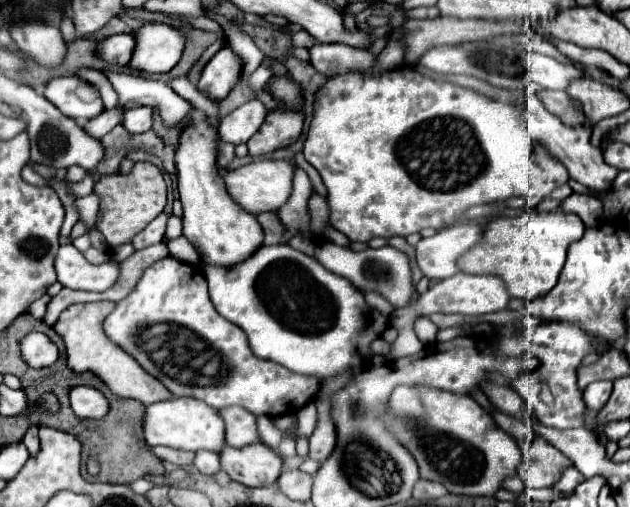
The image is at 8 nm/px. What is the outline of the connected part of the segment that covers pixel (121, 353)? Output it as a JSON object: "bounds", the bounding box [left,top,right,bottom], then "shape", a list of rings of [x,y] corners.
{"bounds":[54,301,172,405],"shape":[[[100,301],[100,303],[78,303],[70,305],[66,311],[60,313],[60,319],[56,321],[54,329],[66,343],[66,355],[68,355],[68,365],[74,371],[92,371],[96,373],[112,393],[118,397],[126,399],[138,399],[144,405],[156,403],[156,401],[166,401],[172,399],[172,393],[150,373],[146,373],[138,361],[134,361],[132,355],[128,355],[120,345],[112,343],[106,333],[104,333],[104,319],[114,311],[116,303],[110,301]]]}

